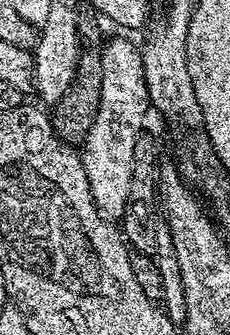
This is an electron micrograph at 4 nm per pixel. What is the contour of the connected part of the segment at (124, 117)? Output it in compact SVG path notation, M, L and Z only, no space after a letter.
M108 38L103 45L101 69L103 72L100 79L98 103L82 157L85 165L85 177L89 179L89 189L93 193L93 201L97 205L99 216L108 221L116 221L115 219L119 218L122 220L124 218L122 215L129 210L129 181L131 180L133 149L144 134L143 122L147 119L147 107L149 111L142 50L137 46L137 43L135 47L135 43L131 39Z

